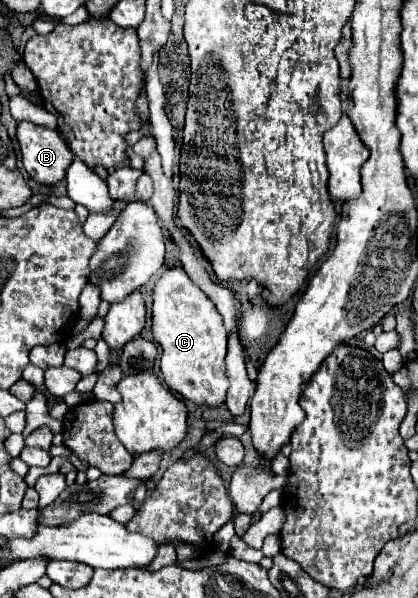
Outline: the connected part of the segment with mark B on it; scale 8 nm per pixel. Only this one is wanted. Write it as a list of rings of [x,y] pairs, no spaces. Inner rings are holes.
[[[24,120],[18,122],[16,136],[22,150],[22,162],[30,178],[44,184],[56,184],[64,178],[74,156],[58,130]]]

